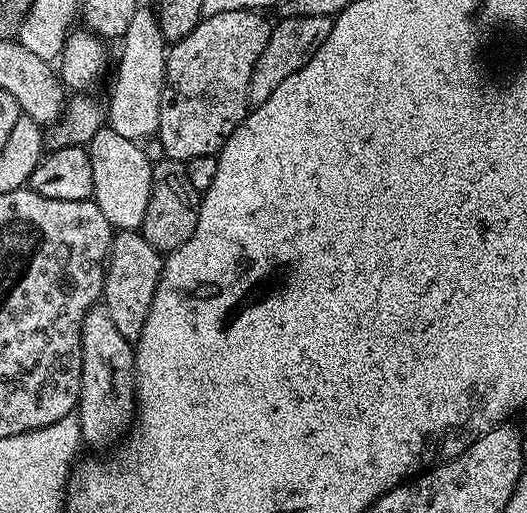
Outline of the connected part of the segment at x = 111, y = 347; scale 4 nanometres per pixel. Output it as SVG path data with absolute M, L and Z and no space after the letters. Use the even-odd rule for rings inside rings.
M102 303L93 305L84 315L80 343L82 378L76 416L82 428L83 442L98 449L105 445L117 446L136 420L134 345L116 331L116 323L112 323L112 315L108 315Z

